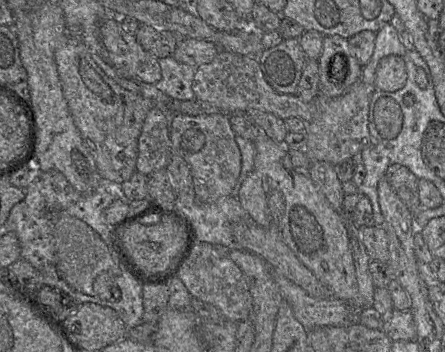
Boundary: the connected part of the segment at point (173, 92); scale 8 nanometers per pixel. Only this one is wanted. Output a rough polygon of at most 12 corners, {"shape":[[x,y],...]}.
{"shape":[[158,59],[162,77],[155,86],[172,99],[195,99],[198,67]]}

